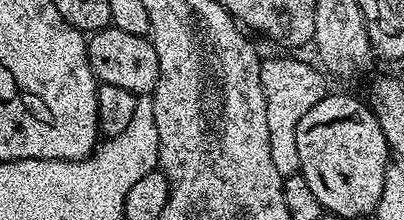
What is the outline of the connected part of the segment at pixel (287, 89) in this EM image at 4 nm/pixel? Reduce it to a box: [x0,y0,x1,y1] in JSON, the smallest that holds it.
[261,58,329,177]

